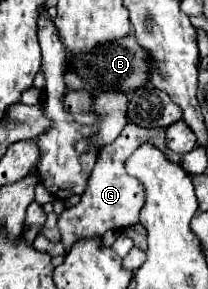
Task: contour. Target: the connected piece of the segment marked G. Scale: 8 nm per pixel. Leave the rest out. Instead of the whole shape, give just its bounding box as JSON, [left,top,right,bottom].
[58,123,180,249]

